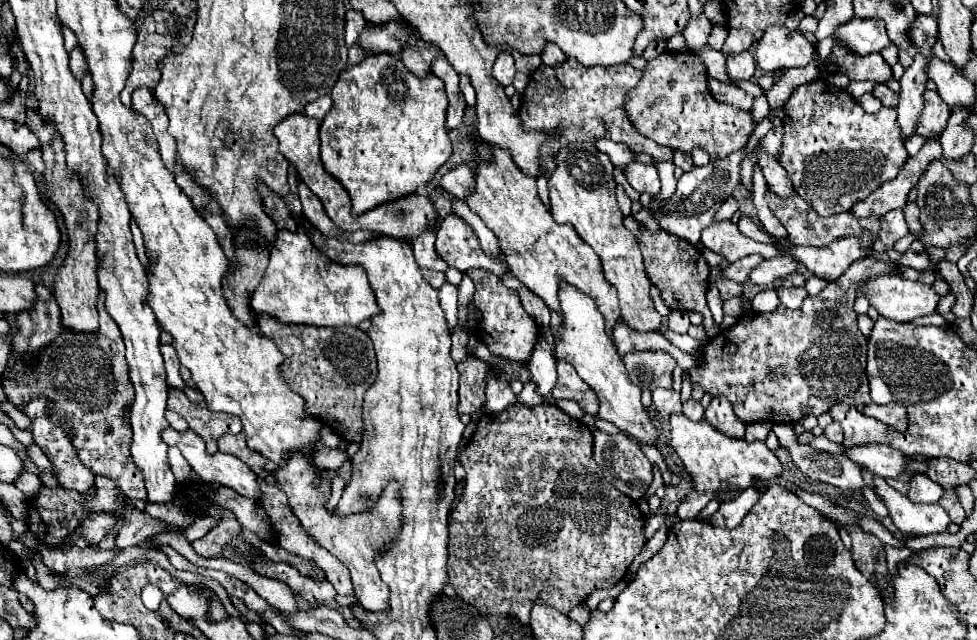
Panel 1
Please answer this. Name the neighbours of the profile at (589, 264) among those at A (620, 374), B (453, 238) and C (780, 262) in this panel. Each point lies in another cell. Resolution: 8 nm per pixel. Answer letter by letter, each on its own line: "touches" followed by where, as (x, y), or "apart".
A: touches (587, 295)
B: touches (506, 264)
C: apart

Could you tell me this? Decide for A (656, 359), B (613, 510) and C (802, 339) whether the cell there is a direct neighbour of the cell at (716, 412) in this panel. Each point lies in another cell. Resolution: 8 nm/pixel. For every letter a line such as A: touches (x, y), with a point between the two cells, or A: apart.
A: apart
B: apart
C: touches (732, 407)

